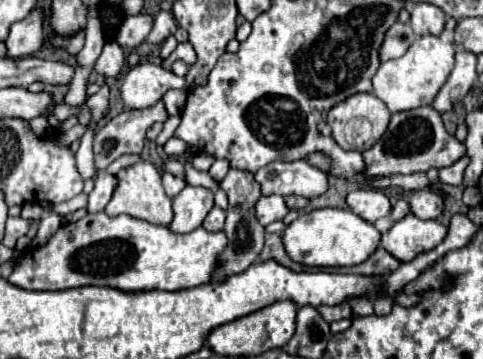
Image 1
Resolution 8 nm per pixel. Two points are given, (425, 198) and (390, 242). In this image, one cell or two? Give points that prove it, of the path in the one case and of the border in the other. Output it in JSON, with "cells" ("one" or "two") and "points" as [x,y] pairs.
{"cells":"two","points":[[411,212],[414,215],[416,215],[418,219],[440,219]]}

